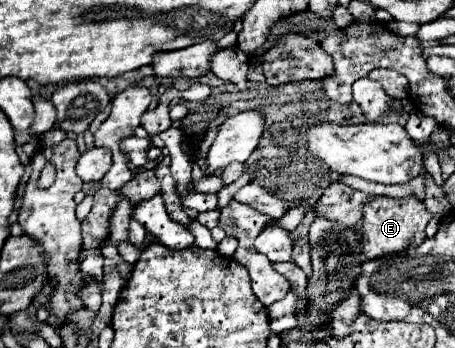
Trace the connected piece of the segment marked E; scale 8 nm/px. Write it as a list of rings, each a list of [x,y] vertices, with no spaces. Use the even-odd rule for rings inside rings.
[[[375,196],[371,204],[367,204],[363,214],[363,254],[367,260],[399,254],[415,244],[421,244],[425,240],[425,226],[429,222],[431,214],[427,212],[425,204],[419,202],[415,196],[411,198],[389,198],[389,196]]]

